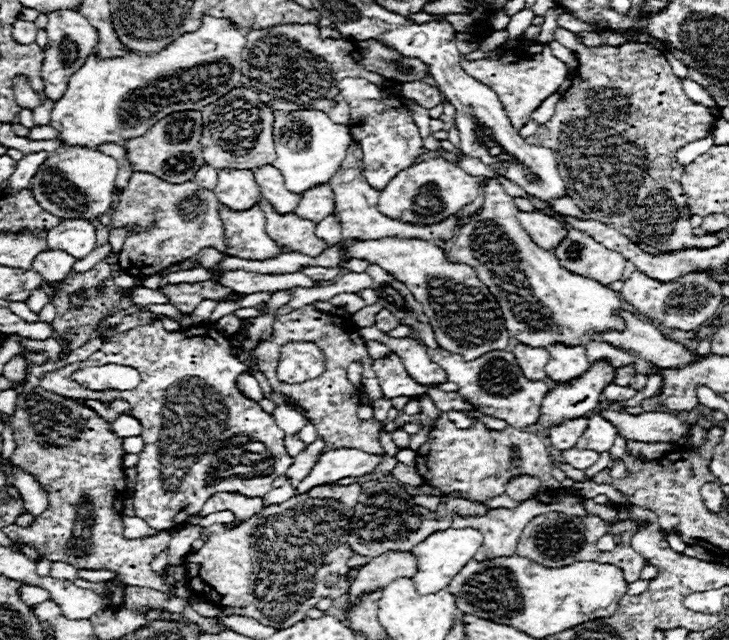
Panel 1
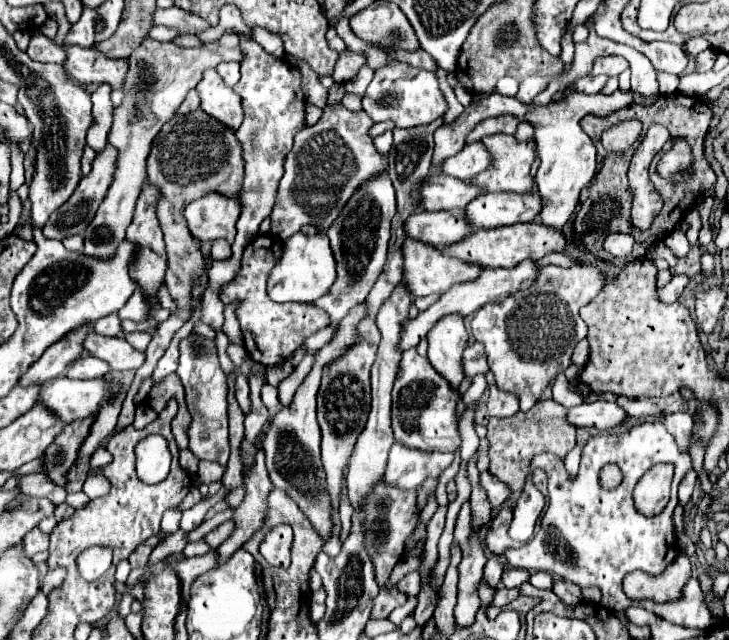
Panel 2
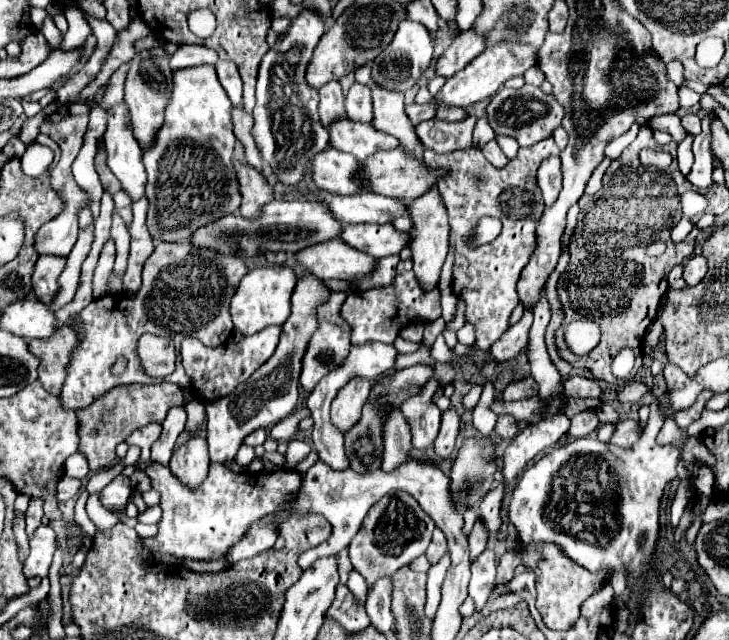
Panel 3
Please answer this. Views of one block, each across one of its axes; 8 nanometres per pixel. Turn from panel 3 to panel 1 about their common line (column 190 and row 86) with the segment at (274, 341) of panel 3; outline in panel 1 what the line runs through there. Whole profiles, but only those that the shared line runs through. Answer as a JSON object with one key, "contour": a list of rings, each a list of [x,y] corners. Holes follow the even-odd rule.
{"contour":[[[344,78],[342,82],[338,82],[338,90],[344,96],[344,100],[350,106],[350,134],[352,140],[356,144],[360,144],[364,158],[362,158],[362,176],[366,178],[366,182],[378,190],[386,188],[386,184],[390,182],[390,178],[394,178],[394,174],[398,174],[400,170],[408,168],[414,164],[414,160],[422,154],[422,136],[418,132],[418,126],[414,124],[414,118],[408,110],[408,106],[400,100],[400,96],[396,96],[390,88],[380,88],[364,78]]]}

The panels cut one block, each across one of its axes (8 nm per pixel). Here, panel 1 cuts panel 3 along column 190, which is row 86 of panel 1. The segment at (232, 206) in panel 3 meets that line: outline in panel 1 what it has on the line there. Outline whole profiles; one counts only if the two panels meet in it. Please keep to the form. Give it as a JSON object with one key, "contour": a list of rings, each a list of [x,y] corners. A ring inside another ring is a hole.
{"contour":[[[206,16],[196,32],[178,36],[156,54],[140,56],[128,52],[118,58],[100,58],[96,50],[92,50],[82,68],[72,74],[66,94],[56,102],[50,126],[60,132],[58,138],[68,146],[96,148],[104,142],[118,144],[138,138],[166,114],[202,110],[206,104],[226,94],[226,90],[242,86],[240,54],[244,46],[244,32],[228,18]]]}

